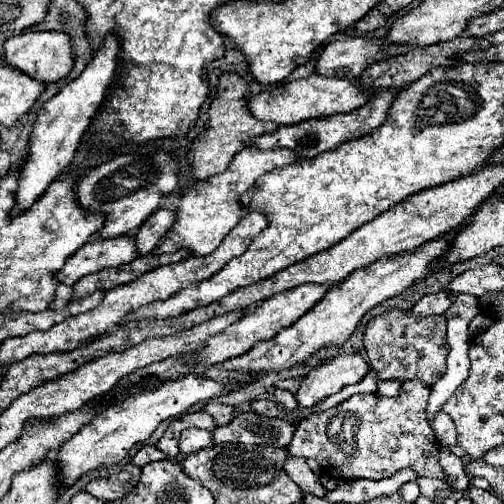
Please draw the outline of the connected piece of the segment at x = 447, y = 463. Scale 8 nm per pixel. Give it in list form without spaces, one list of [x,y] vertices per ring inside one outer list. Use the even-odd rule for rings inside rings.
[[[441,449],[439,463],[445,469],[447,483],[449,483],[451,489],[467,489],[465,469],[463,469],[463,463],[461,463],[461,459],[457,455],[453,455],[449,449]],[[459,473],[461,473],[461,477],[459,477]]]

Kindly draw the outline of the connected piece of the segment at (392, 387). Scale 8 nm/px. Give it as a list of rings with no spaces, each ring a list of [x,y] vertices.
[[[378,381],[377,393],[385,397],[396,397],[403,382],[400,381]]]

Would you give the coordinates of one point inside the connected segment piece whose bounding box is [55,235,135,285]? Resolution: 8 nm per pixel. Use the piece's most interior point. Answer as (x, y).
(95, 256)

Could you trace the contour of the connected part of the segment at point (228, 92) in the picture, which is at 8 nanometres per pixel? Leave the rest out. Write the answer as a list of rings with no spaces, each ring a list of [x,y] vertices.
[[[223,73],[219,77],[217,97],[207,109],[207,123],[201,125],[201,137],[193,139],[191,143],[191,155],[193,155],[191,177],[193,179],[205,179],[205,177],[221,173],[229,165],[233,155],[239,149],[247,147],[245,141],[251,141],[253,137],[259,137],[261,133],[271,133],[273,129],[277,129],[277,125],[273,123],[253,119],[253,115],[247,109],[247,99],[243,95],[247,95],[247,81],[243,77],[235,73]]]

